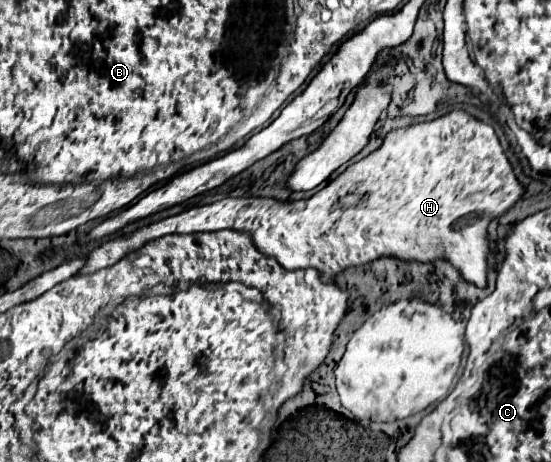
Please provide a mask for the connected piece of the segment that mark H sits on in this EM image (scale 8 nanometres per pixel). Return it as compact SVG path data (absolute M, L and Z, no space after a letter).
M452 111L430 123L422 123L404 131L390 133L378 151L370 153L366 159L358 161L356 165L350 165L326 189L322 189L320 193L316 193L314 197L306 201L282 203L276 199L240 197L240 199L222 199L218 203L204 205L204 207L192 207L174 217L146 225L134 231L130 237L122 237L122 239L118 237L114 241L100 245L98 249L90 253L90 259L86 261L86 267L82 269L82 273L94 273L98 269L110 267L116 261L120 261L126 253L140 249L146 241L158 239L162 235L238 229L238 231L250 233L254 239L254 245L264 255L274 257L284 269L314 267L322 273L324 281L334 279L340 271L344 271L344 267L364 265L382 255L394 255L400 259L416 259L424 263L434 259L446 259L462 273L466 281L474 283L476 287L486 287L486 267L488 267L486 265L486 255L488 255L486 227L494 217L500 217L502 213L506 213L522 197L522 193L524 193L524 187L514 177L512 167L502 151L502 145L498 137L494 135L494 129L470 117L466 111Z

